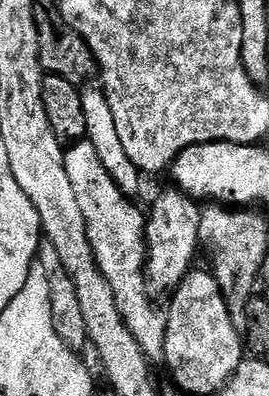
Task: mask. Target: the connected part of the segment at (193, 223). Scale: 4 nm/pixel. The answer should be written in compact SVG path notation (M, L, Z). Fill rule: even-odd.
M177 188L169 189L155 200L151 212L148 212L146 224L147 281L155 293L158 291L167 294L176 290L193 269L192 262L198 250L200 251L199 232L202 219L201 205L195 199Z

